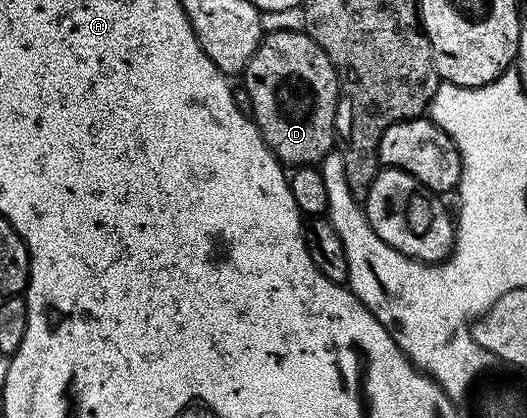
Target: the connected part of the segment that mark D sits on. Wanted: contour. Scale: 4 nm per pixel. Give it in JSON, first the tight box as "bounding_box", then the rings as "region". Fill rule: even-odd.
{"bounding_box":[242,29,342,167],"region":[[[303,29],[265,33],[250,64],[242,71],[242,85],[250,92],[252,121],[260,129],[264,143],[285,167],[320,164],[328,154],[333,153],[335,146],[332,145],[338,142],[338,111],[342,106],[340,78],[334,64],[330,64],[330,56],[326,56],[326,52],[318,48],[315,40]]]}

